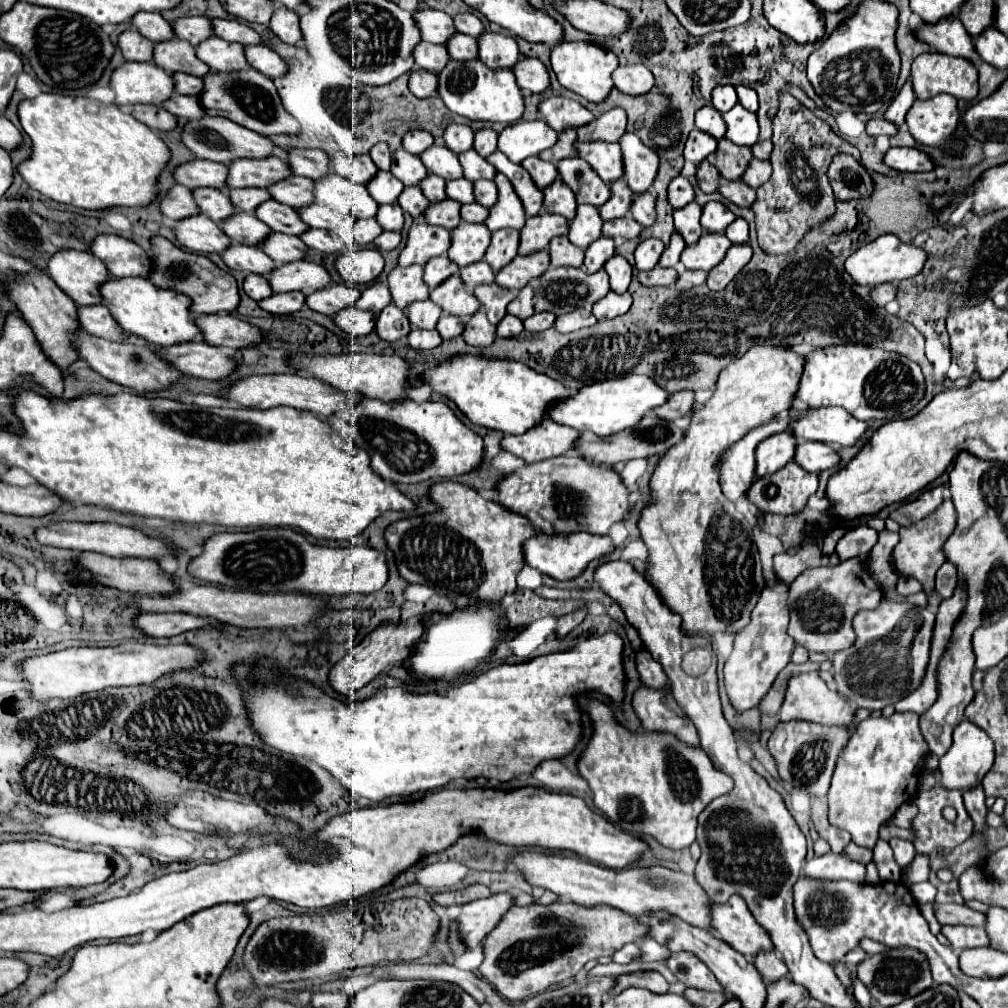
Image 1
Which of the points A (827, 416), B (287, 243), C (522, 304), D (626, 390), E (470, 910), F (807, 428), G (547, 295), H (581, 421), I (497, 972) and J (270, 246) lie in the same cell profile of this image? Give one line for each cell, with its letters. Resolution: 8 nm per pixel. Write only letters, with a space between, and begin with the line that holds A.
A F
B J
C
D H
E
G
I

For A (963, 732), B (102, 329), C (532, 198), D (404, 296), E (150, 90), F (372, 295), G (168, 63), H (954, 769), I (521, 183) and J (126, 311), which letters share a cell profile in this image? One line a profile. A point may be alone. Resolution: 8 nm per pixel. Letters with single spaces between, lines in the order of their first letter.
A H
B
C I
D
E
F
G
J

